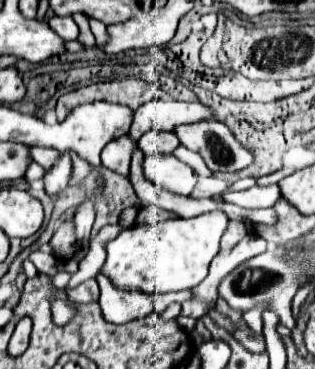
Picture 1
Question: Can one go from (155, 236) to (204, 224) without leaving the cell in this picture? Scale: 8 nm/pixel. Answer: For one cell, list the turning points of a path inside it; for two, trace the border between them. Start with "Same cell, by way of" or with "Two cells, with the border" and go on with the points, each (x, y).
Same cell, by way of (157, 244)

